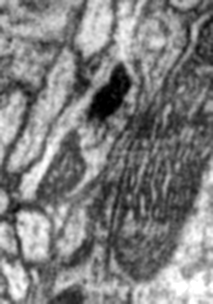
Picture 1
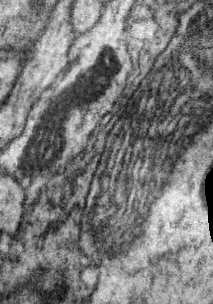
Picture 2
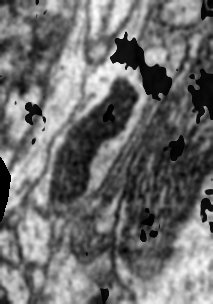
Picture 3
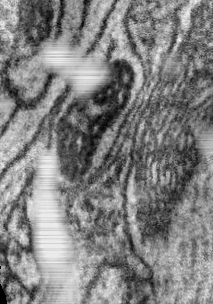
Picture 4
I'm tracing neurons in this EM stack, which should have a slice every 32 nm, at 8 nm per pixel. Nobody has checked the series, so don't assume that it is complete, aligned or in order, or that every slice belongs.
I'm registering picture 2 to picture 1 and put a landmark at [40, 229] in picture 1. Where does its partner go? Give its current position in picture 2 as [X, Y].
[13, 204]

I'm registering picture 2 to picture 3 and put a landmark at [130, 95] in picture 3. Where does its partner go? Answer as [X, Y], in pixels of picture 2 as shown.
[114, 64]

